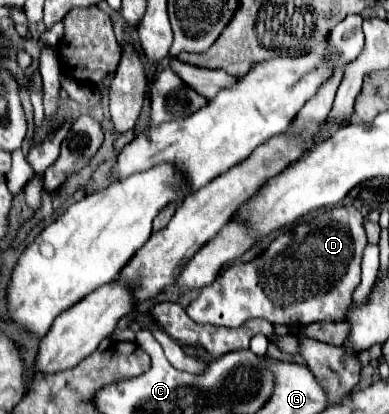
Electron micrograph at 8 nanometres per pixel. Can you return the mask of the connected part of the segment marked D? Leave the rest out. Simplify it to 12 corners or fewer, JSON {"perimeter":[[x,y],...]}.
{"perimeter":[[354,206],[200,290],[194,322],[340,320],[368,242]]}

